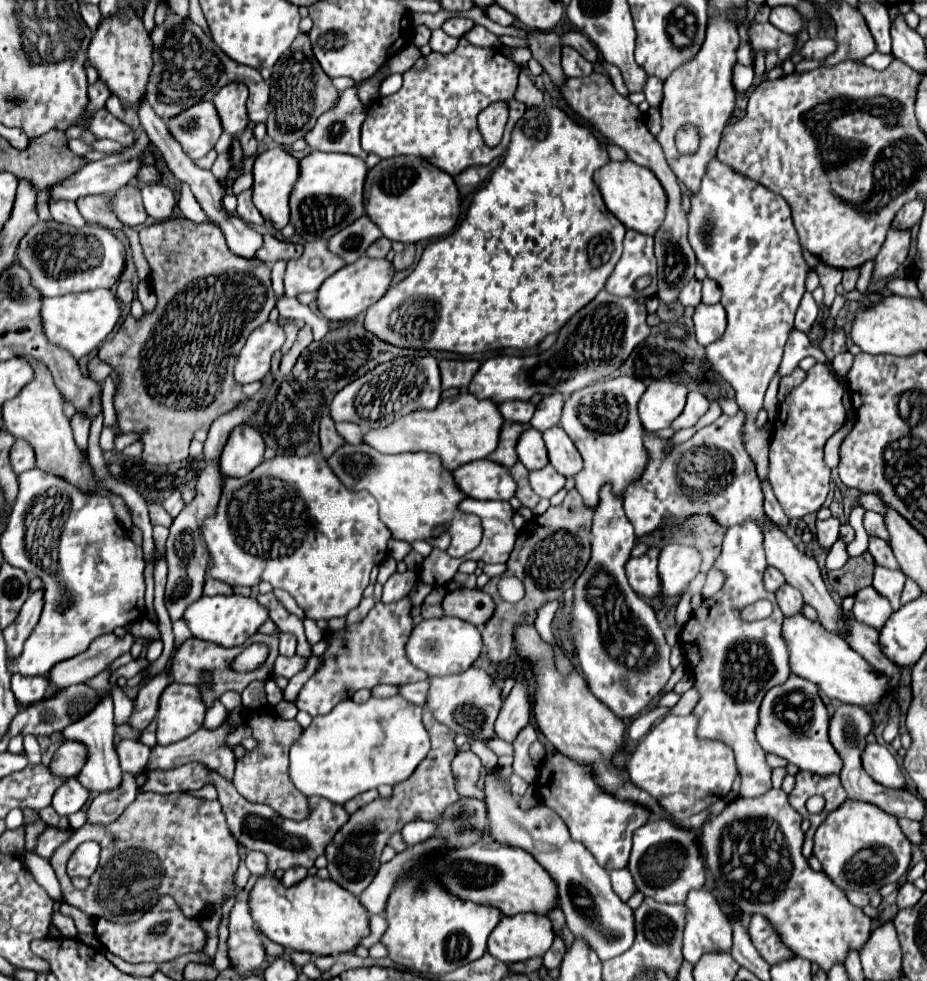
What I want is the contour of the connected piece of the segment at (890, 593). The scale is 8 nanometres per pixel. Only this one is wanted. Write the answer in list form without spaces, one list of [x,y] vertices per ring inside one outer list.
[[[882,566],[874,568],[874,584],[872,586],[876,588],[876,592],[880,592],[882,596],[886,596],[890,600],[894,610],[898,610],[898,598],[902,594],[904,582],[906,582],[906,576],[900,568],[896,568],[896,570],[882,568]]]

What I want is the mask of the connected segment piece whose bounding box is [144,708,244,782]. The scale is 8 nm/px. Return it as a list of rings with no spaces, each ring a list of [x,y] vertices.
[[[236,708],[234,712],[228,714],[228,720],[218,728],[218,732],[208,732],[204,728],[200,728],[198,732],[194,732],[192,736],[188,736],[186,740],[180,740],[176,744],[170,744],[170,746],[160,746],[156,744],[150,752],[150,760],[144,768],[144,772],[150,772],[150,770],[172,770],[172,768],[178,768],[182,764],[188,764],[192,760],[200,760],[204,762],[210,770],[218,772],[222,778],[226,778],[228,782],[232,782],[232,776],[234,776],[234,752],[232,748],[226,748],[224,746],[224,738],[230,734],[230,724],[242,724],[244,722],[244,714],[242,714],[242,708]]]

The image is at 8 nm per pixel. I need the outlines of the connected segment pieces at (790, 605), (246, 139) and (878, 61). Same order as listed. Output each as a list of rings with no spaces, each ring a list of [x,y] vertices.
[[[784,584],[784,588],[780,588],[780,592],[776,592],[776,600],[778,600],[778,606],[784,612],[784,616],[796,616],[804,608],[804,600],[802,600],[800,592],[796,588],[792,588],[790,584]]]
[[[250,122],[248,126],[246,126],[246,130],[240,134],[240,140],[242,140],[242,148],[244,148],[244,154],[246,156],[250,156],[250,154],[254,154],[256,152],[256,148],[258,148],[258,140],[254,138],[254,122]]]
[[[872,52],[872,54],[868,54],[866,56],[866,60],[864,60],[864,64],[866,66],[870,66],[870,68],[874,68],[874,70],[884,70],[890,62],[892,62],[892,54],[880,54],[880,52]]]

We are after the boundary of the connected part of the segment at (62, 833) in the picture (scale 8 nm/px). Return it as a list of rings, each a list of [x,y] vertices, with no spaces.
[[[46,826],[46,830],[38,836],[38,842],[36,842],[36,848],[34,848],[34,854],[50,860],[54,850],[64,844],[70,836],[72,836],[72,828],[66,828],[66,830],[58,830],[58,828],[52,828],[52,826]]]

